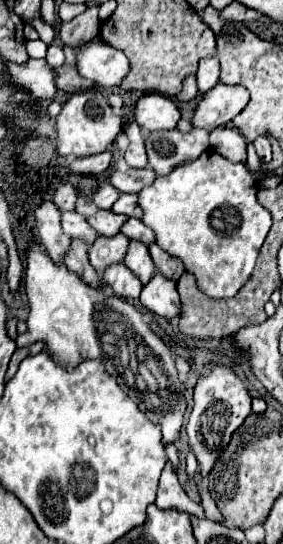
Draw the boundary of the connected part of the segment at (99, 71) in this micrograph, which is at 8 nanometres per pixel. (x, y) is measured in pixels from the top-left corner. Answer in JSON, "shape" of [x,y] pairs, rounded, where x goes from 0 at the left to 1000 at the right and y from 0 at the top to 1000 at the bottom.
{"shape":[[[307,83],[307,90],[279,94],[272,127],[357,160],[413,160],[456,134],[456,112],[435,94],[392,83]]]}

